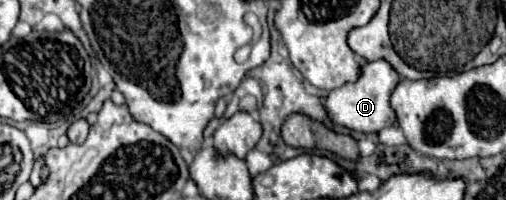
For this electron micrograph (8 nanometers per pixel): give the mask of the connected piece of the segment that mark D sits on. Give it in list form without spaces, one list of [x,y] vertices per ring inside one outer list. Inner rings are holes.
[[[375,60],[375,62],[367,62],[361,66],[361,76],[355,82],[343,84],[341,88],[331,90],[325,96],[325,112],[331,118],[333,124],[337,126],[345,126],[349,130],[355,132],[379,132],[391,124],[395,124],[395,112],[389,104],[389,96],[395,90],[395,86],[399,84],[399,74],[385,62],[385,60]]]

